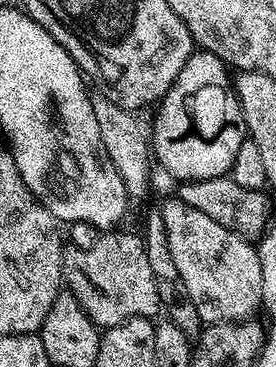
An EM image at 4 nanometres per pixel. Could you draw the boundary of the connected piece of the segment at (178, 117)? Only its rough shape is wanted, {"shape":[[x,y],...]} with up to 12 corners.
{"shape":[[198,49],[157,104],[178,181],[223,177],[247,139],[232,75]]}

